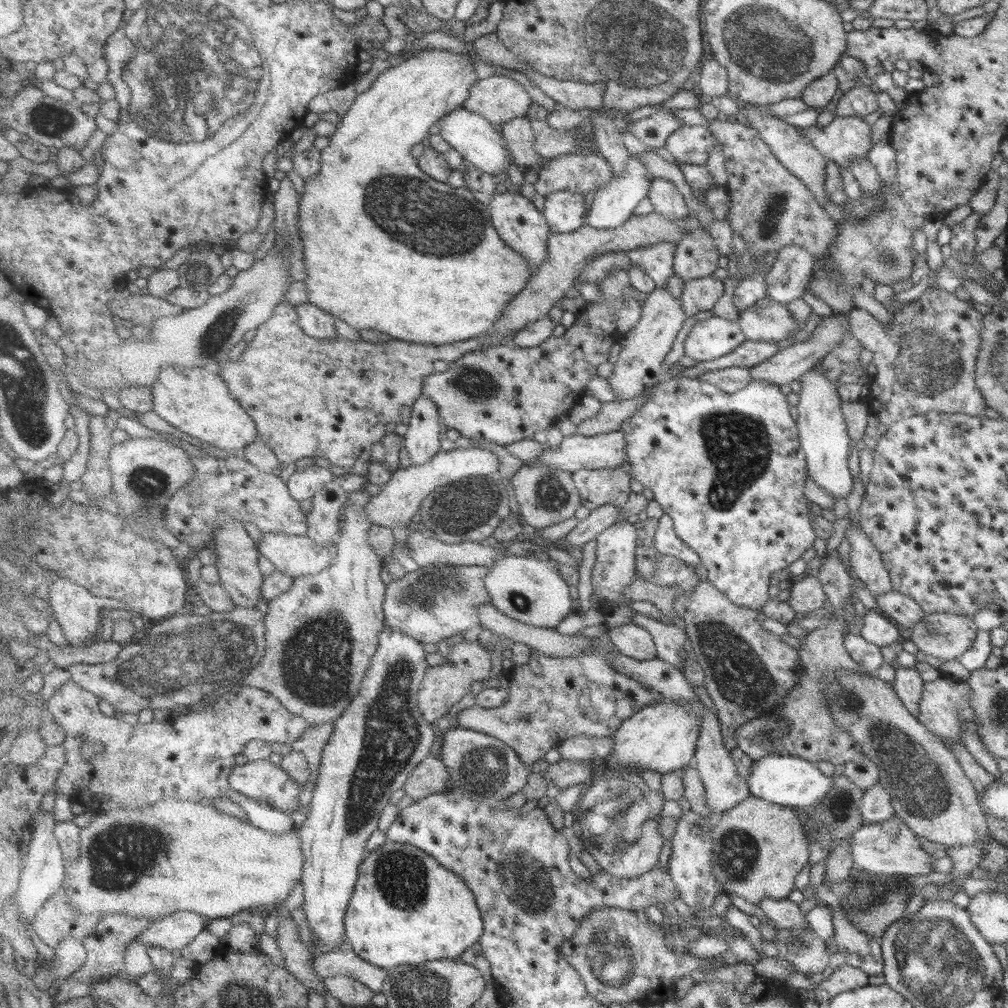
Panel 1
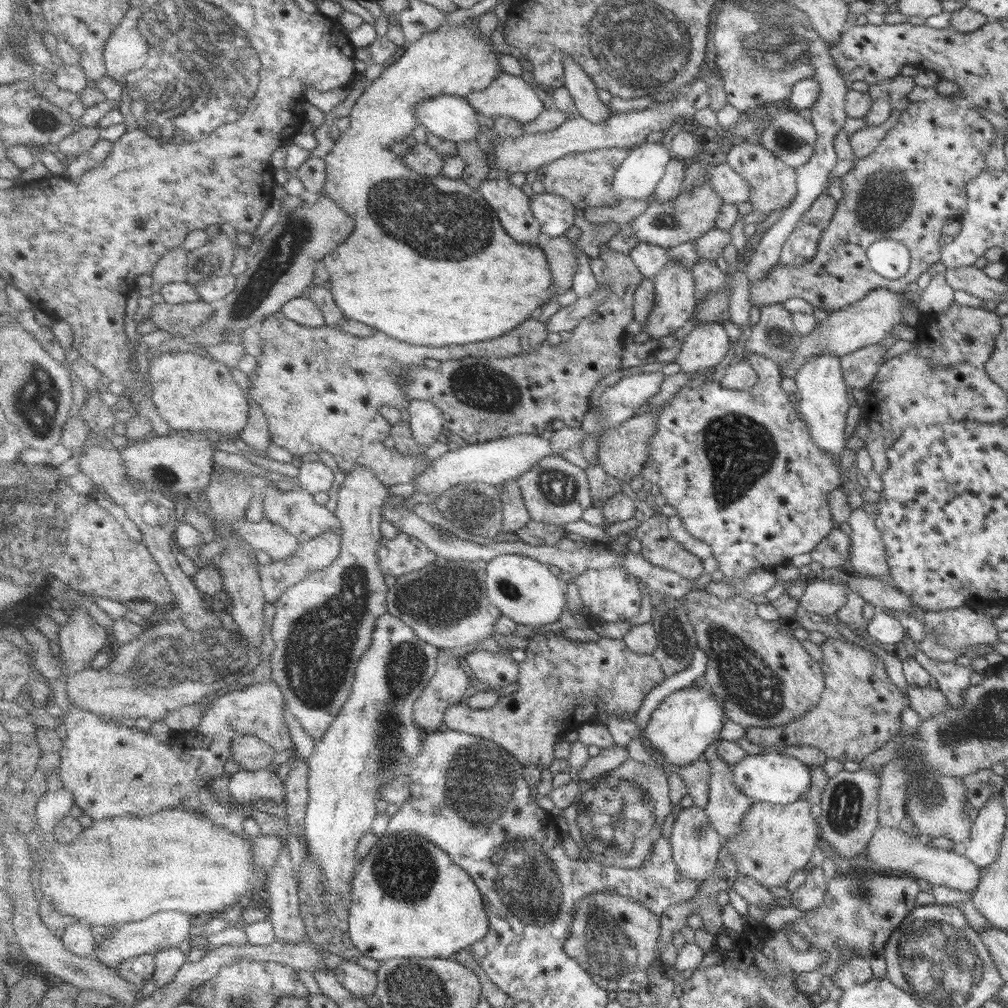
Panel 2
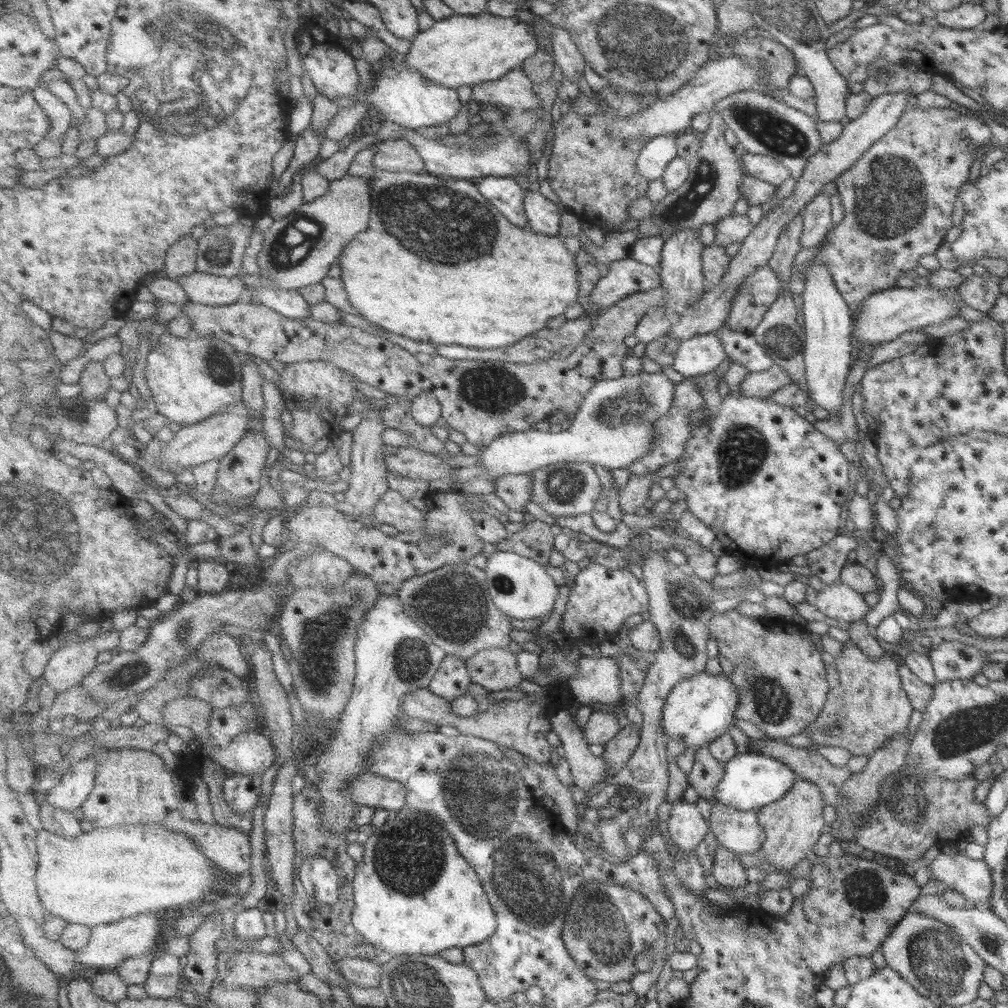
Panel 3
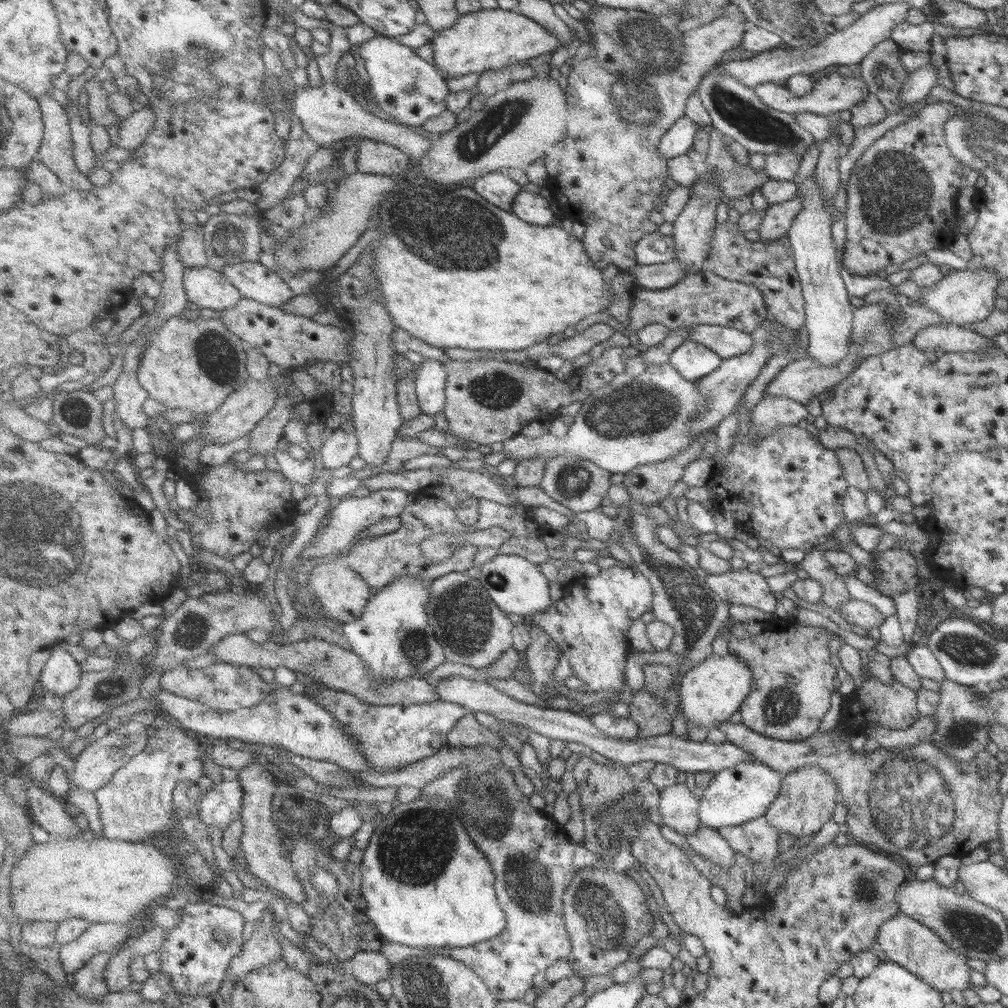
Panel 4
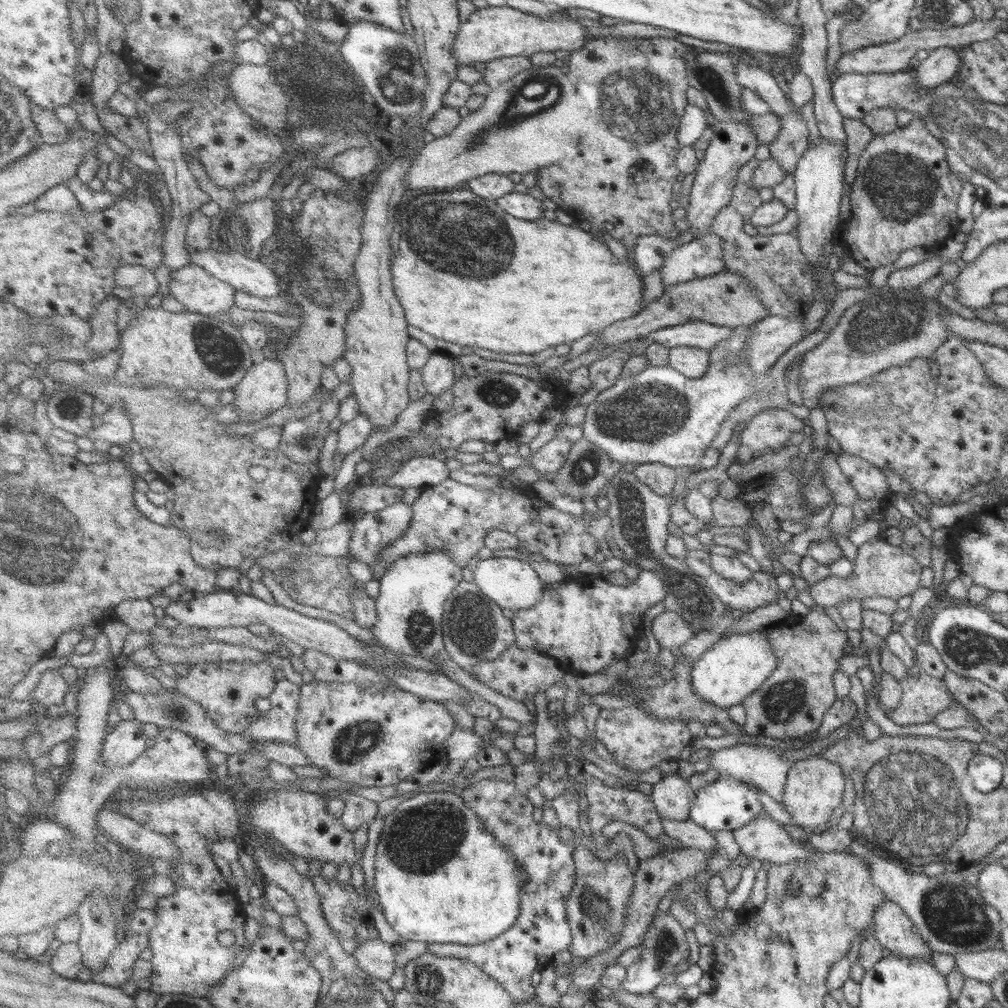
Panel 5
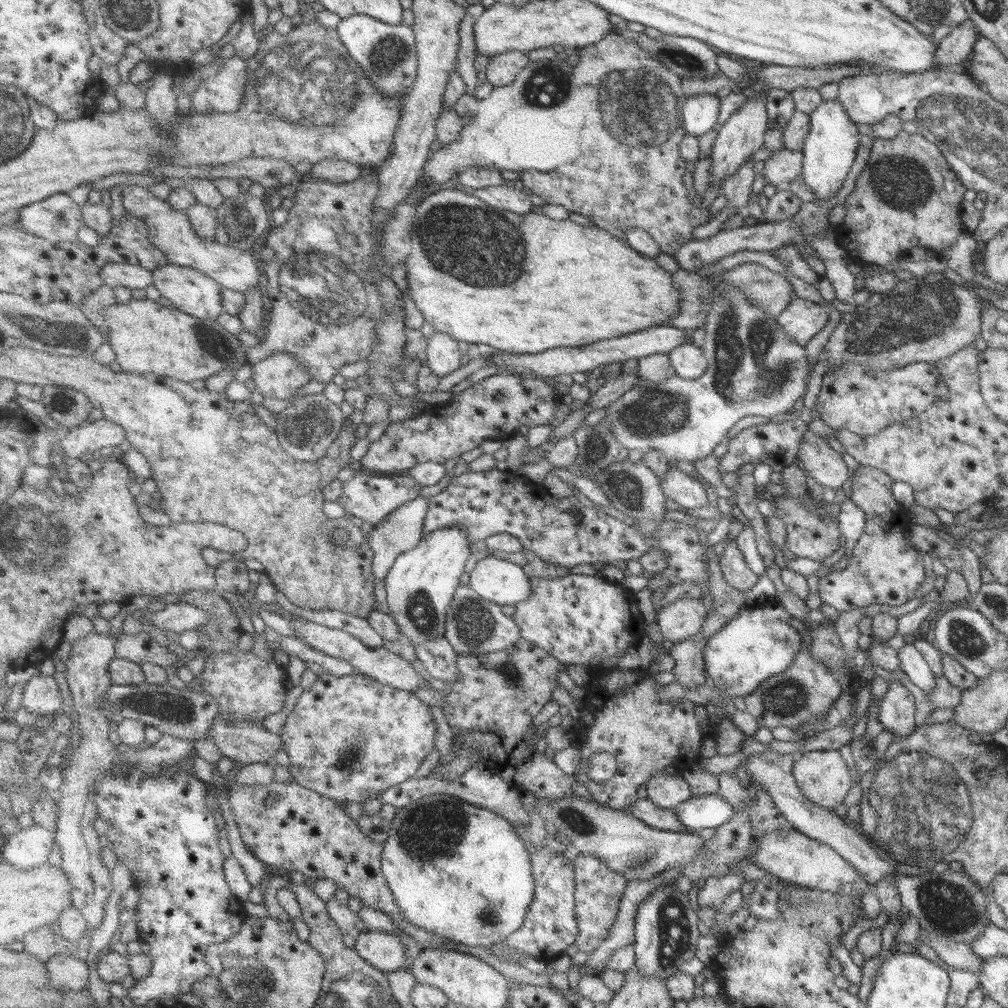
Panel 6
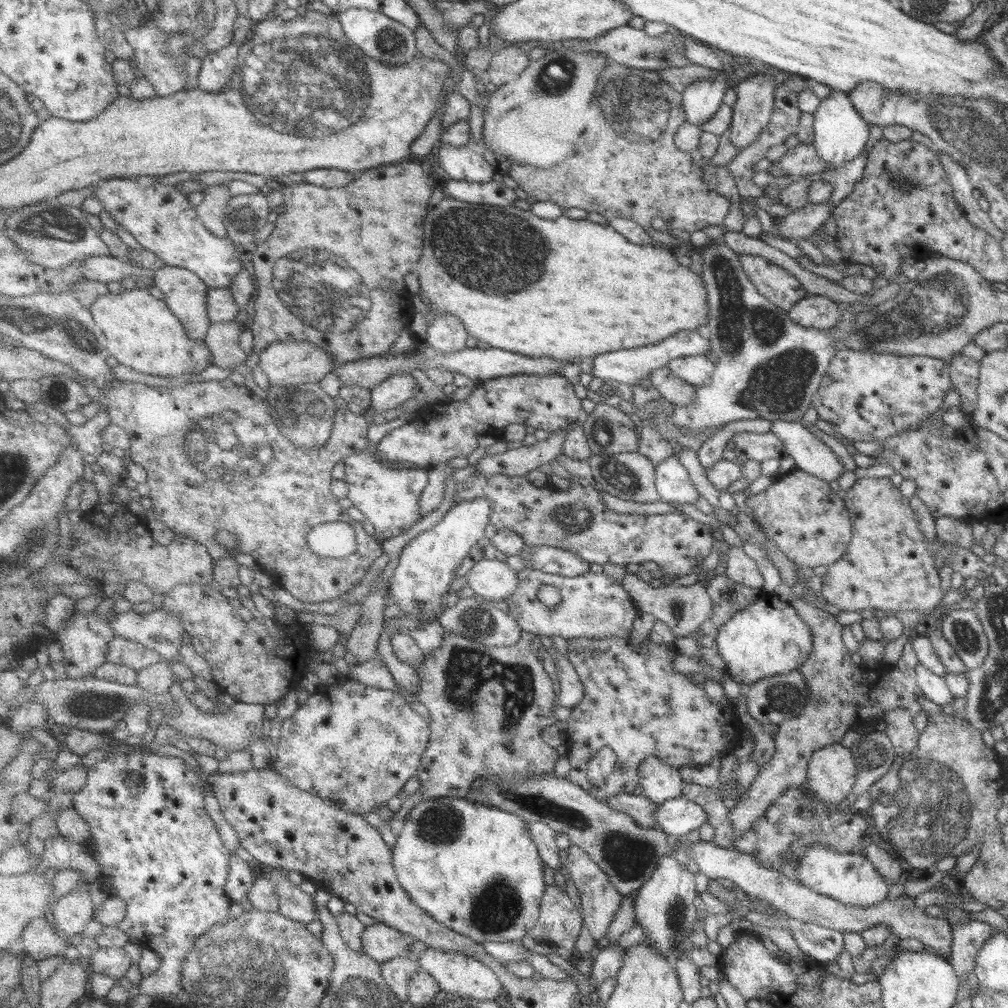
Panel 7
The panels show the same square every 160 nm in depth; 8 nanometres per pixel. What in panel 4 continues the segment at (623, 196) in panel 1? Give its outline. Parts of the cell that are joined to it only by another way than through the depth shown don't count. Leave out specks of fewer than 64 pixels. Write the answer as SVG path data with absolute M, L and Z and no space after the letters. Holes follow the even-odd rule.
M686 115L662 139L660 156L666 158L666 160L670 160L687 154L694 147L694 142L700 130L701 127Z

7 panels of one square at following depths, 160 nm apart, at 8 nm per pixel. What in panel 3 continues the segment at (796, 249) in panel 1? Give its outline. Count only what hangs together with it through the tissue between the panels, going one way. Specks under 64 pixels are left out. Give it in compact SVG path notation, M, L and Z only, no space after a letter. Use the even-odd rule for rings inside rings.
M819 193L802 212L803 231L799 238L800 250L802 248L818 247L828 232L834 227L831 221L830 194Z

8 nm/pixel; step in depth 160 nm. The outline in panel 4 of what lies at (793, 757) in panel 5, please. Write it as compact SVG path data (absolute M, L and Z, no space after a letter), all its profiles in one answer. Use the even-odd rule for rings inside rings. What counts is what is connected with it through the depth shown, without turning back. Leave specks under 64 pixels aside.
M452 676L442 682L434 683L437 693L442 701L456 702L467 706L471 711L485 712L496 717L498 720L515 722L526 726L539 734L548 736L550 739L562 740L567 743L575 742L586 745L596 753L630 766L638 762L653 760L656 763L666 763L677 766L684 772L704 772L712 770L715 774L736 767L737 764L752 760L749 753L738 748L733 743L712 744L708 742L695 742L691 739L684 740L673 734L660 735L652 738L626 739L606 734L594 724L590 717L578 715L570 709L561 710L554 708L541 708L534 704L527 704L508 696L488 681L468 680L464 676Z

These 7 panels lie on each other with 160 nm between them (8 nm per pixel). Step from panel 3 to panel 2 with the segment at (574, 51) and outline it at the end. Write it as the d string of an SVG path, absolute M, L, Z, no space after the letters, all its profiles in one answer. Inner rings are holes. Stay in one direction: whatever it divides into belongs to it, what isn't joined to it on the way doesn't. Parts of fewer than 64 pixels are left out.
M565 58L565 86L568 88L580 114L594 124L606 124L612 118L607 103L598 96L599 86L574 58Z

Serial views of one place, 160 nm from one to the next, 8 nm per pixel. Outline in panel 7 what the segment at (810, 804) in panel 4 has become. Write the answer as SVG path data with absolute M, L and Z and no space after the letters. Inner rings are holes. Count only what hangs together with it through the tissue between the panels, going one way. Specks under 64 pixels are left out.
M835 743L812 754L804 786L816 800L838 807L853 792L855 780L856 763L850 750Z

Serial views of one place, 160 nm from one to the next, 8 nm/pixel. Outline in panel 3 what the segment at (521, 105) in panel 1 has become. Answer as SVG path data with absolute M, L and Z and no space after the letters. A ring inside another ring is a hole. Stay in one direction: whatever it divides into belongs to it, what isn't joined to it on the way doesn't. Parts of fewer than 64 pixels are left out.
M514 69L504 78L483 81L473 87L473 95L478 103L498 106L502 110L526 110L536 112L542 103L534 93L535 82L525 69Z

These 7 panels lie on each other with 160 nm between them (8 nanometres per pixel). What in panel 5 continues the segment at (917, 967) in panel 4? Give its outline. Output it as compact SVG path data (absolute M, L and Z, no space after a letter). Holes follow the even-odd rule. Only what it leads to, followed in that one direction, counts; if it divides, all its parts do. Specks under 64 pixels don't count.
M886 899L879 904L875 910L873 921L873 938L878 939L883 948L888 948L892 957L910 957L932 963L931 953L934 950L925 945L912 920L895 902Z

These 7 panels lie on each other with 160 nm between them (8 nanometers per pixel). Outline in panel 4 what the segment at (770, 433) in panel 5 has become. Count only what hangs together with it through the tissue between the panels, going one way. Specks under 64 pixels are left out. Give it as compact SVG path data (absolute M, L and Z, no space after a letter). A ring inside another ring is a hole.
M765 395L752 409L751 424L757 436L767 436L783 426L798 424L806 416L808 410L800 402Z

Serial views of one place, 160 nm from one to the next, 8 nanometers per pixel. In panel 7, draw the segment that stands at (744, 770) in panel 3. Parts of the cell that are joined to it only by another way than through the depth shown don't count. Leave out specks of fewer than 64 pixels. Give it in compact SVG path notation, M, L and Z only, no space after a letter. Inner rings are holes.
M684 796L659 804L657 819L660 829L680 838L698 830L706 822L710 823L709 812L705 806Z

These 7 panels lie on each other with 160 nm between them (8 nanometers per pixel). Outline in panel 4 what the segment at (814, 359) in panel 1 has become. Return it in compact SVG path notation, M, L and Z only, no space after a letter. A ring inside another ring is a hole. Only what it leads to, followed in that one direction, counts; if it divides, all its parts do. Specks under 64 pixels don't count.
M964 266L943 276L941 280L932 286L920 286L921 297L917 303L922 303L934 313L940 315L944 324L954 323L969 327L973 322L983 321L995 309L995 298L999 285L999 274L992 268L982 270L968 270Z

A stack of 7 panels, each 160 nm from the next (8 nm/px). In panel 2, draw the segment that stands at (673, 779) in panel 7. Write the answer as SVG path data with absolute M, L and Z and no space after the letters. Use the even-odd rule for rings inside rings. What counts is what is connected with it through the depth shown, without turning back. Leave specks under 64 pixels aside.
M695 804L692 807L682 808L677 816L671 834L674 854L681 869L686 873L686 878L696 880L700 886L716 872L718 861L721 860L721 850L724 847L723 836L712 824L706 809Z

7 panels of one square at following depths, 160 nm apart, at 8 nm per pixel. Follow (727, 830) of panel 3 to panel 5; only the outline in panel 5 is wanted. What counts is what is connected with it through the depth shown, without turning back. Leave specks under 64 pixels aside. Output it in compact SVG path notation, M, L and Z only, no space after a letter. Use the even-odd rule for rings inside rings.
M758 816L733 834L742 854L758 858L765 865L788 864L794 860L805 862L812 855L806 851L805 842L794 839L771 816Z

